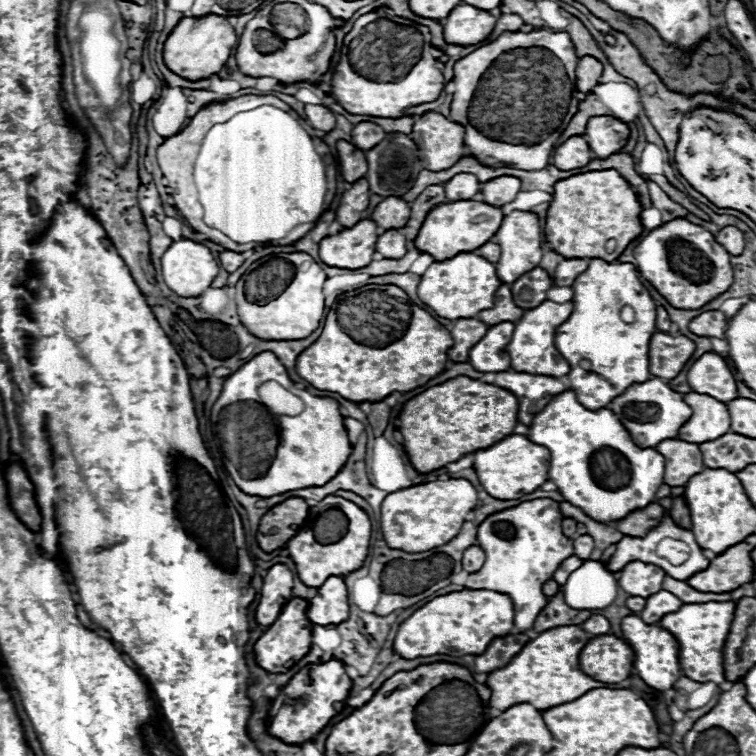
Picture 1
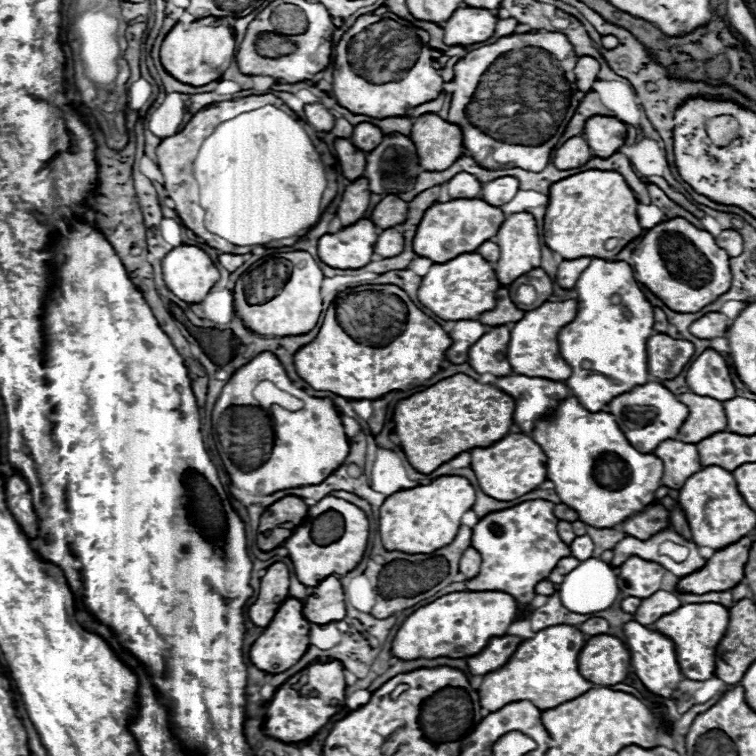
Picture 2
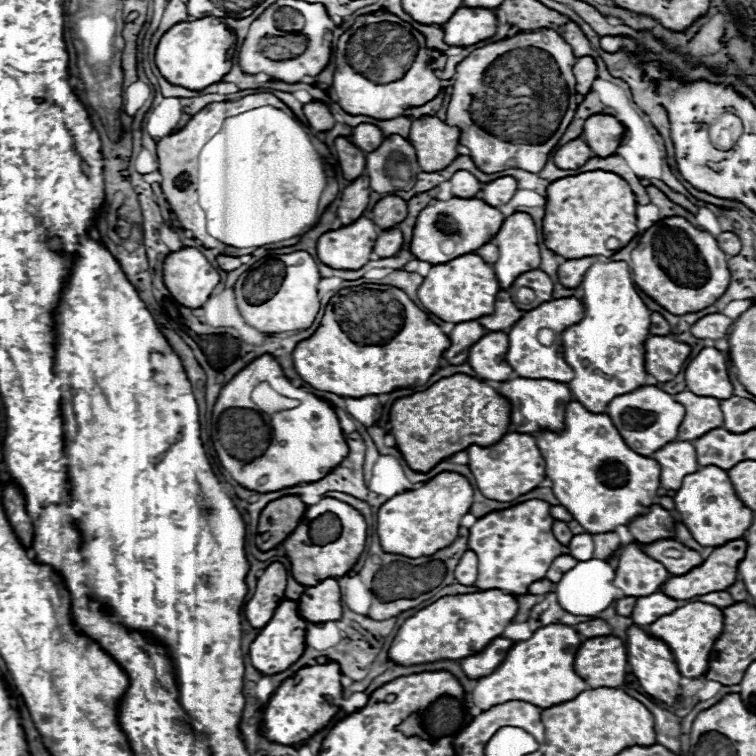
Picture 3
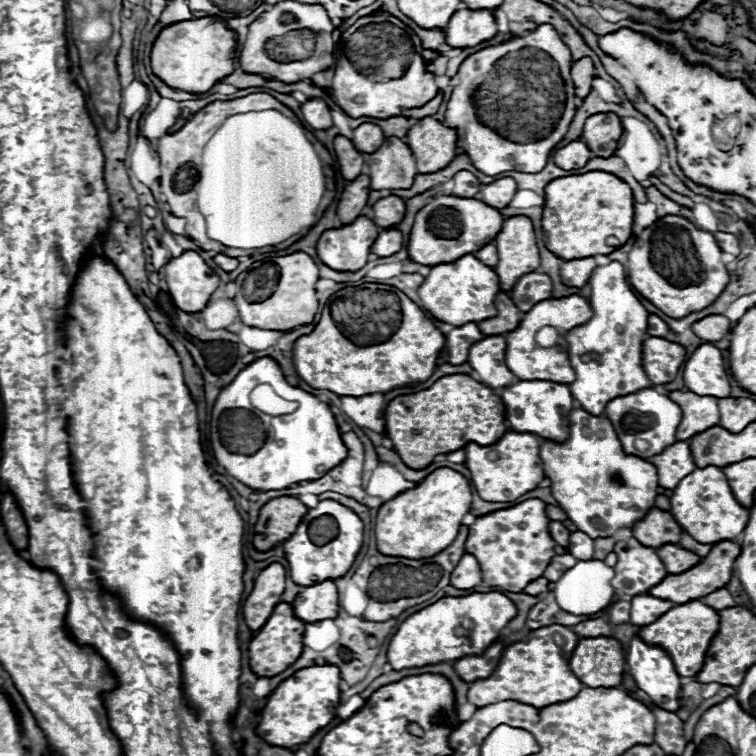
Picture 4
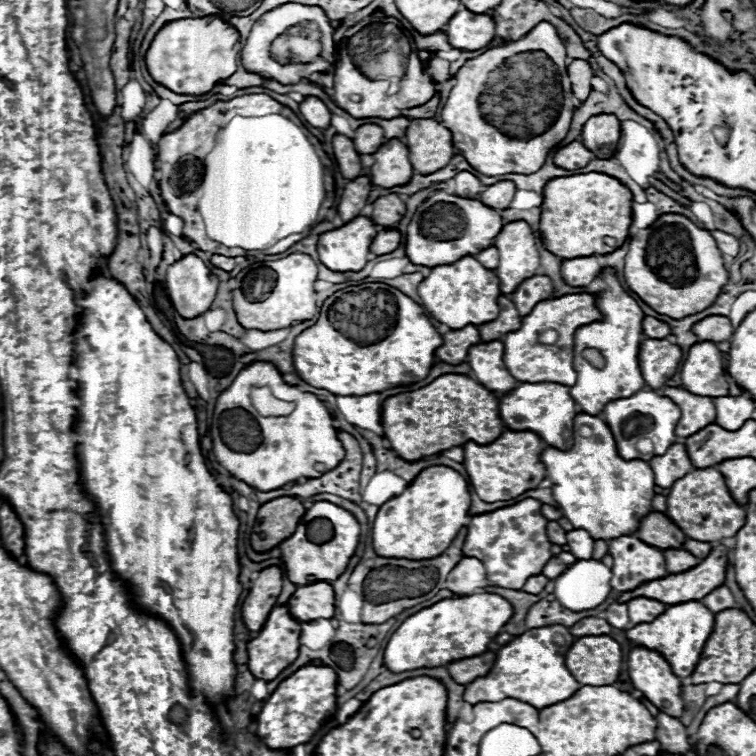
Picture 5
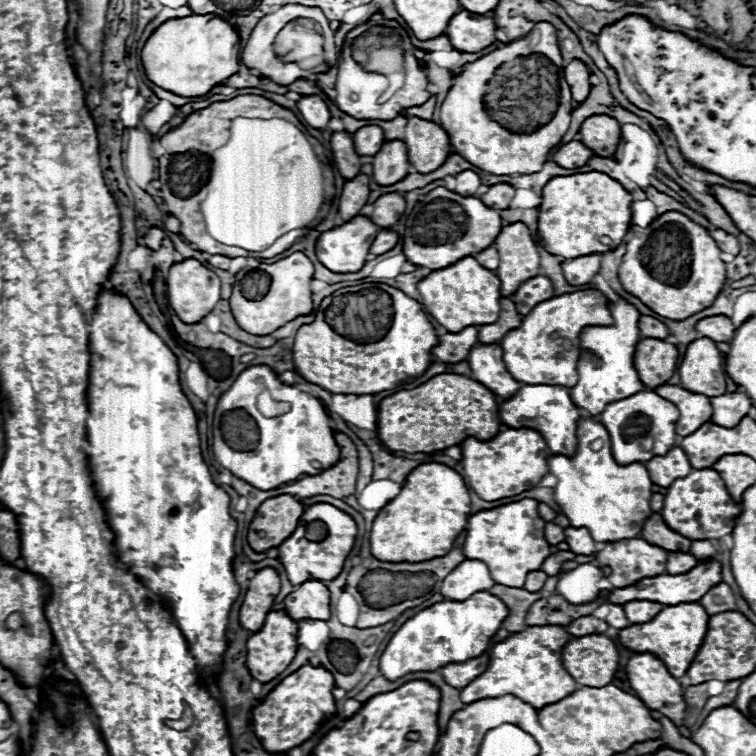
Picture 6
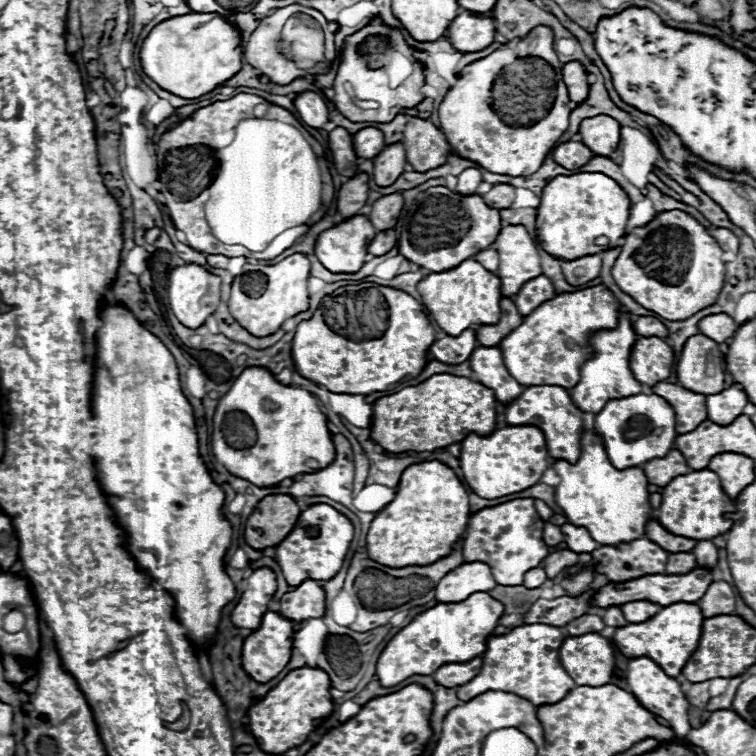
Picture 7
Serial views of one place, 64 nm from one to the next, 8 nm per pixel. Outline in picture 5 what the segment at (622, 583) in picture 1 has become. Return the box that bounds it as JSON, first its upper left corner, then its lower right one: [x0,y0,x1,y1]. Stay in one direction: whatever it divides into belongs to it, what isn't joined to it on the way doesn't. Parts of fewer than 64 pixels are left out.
[608,536,668,592]

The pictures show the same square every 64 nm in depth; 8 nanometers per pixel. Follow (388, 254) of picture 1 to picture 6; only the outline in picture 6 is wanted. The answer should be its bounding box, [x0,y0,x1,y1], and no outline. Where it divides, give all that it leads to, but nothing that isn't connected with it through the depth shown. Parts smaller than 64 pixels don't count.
[370,230,400,256]

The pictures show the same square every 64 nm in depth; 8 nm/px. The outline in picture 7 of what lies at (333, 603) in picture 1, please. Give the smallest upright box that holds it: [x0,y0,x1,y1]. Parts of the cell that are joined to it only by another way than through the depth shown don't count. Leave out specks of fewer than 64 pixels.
[280,580,326,620]

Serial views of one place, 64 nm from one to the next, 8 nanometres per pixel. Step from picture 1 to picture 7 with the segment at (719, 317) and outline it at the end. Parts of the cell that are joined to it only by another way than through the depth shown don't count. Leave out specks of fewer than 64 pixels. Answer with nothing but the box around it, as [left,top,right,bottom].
[698,314,738,342]

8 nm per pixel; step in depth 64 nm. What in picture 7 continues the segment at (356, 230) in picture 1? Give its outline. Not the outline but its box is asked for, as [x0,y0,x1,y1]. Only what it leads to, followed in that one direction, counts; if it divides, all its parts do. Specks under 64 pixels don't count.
[316,216,378,274]

